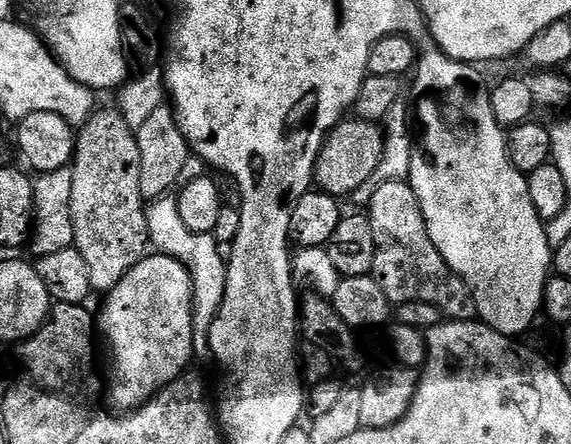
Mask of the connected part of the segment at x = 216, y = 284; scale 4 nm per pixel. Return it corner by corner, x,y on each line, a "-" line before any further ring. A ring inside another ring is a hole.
167,195
151,204
147,212
150,245
161,256
176,258
190,273
193,283
193,329
197,342
209,340
212,323
218,317
219,309
223,305
224,291
227,289
227,262
222,257
221,246
213,234
189,231
180,217
177,196

